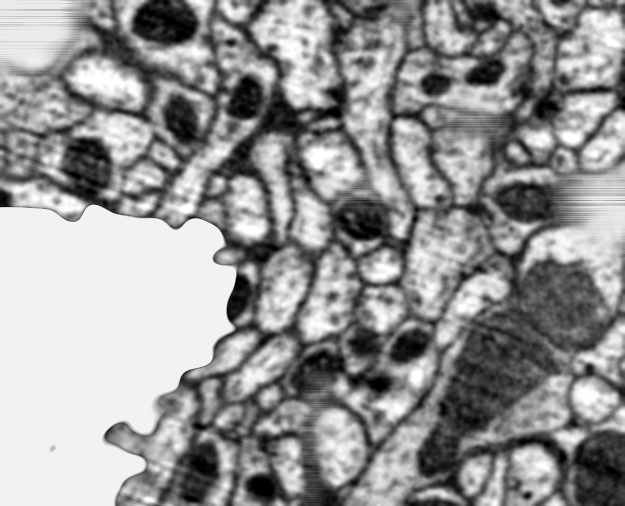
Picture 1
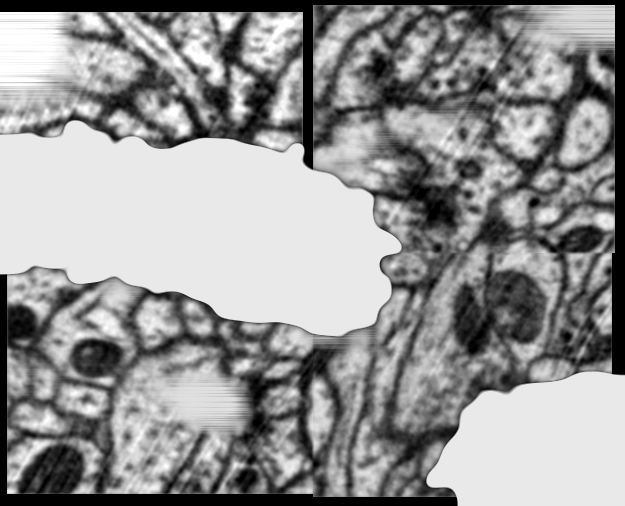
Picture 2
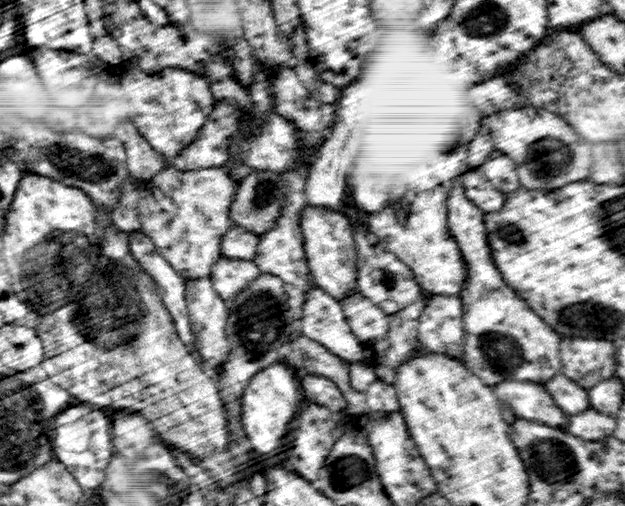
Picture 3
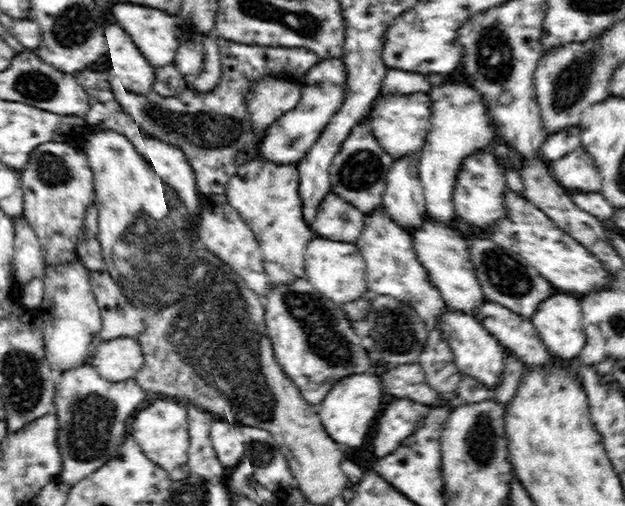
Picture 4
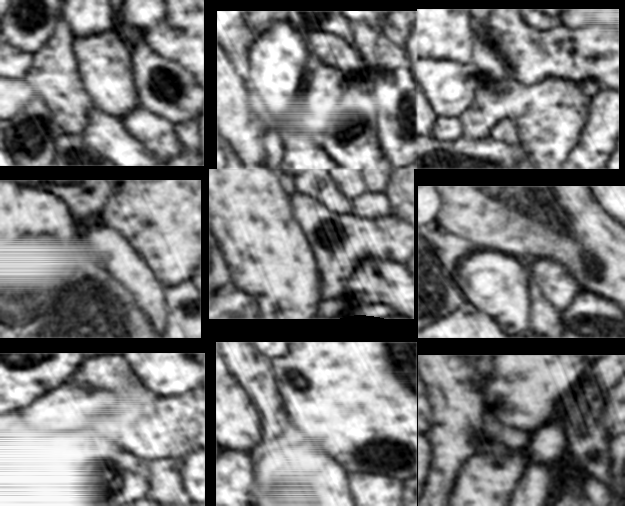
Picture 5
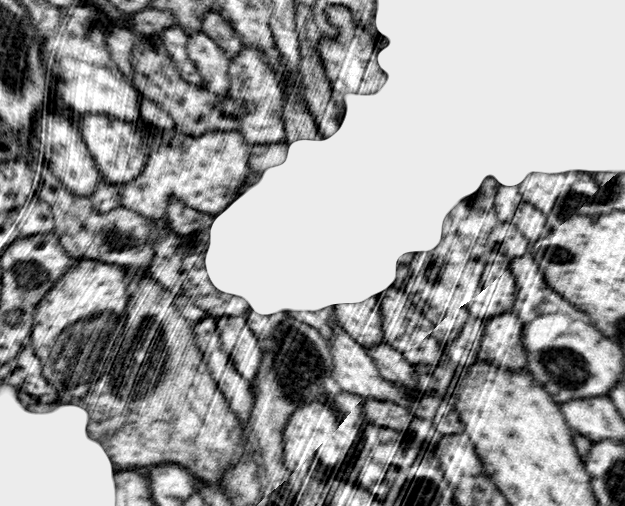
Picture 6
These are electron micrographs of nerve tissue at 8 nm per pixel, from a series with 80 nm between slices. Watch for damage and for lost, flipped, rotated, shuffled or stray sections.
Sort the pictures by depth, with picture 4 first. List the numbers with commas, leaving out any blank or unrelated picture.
4, 1, 5, 3, 6, 2

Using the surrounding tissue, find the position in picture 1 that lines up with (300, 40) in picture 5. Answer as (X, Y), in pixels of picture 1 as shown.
(321, 409)

